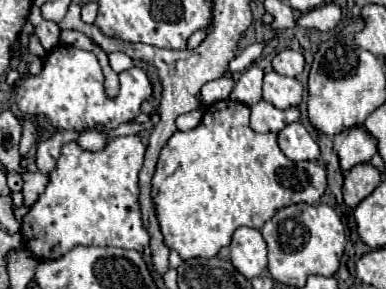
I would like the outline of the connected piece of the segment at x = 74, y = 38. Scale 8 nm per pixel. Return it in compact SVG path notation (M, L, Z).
M63 30L63 44L69 44L69 46L79 46L81 50L87 50L87 52L93 52L99 62L101 62L101 68L103 68L103 74L105 74L105 84L111 84L111 66L109 66L109 60L107 60L107 54L91 40L87 38L83 32L75 32L75 30Z

